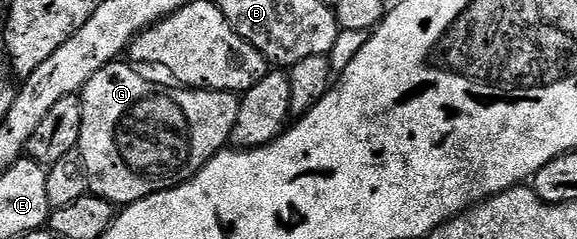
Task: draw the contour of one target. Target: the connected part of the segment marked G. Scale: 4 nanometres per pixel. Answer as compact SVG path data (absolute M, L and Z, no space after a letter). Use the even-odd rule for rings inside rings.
M113 61L94 74L81 91L83 119L77 148L85 160L85 172L89 172L89 191L123 208L189 181L208 160L230 143L239 111L239 98L230 90L170 90L167 86L158 86L142 78L134 69L138 70L130 61ZM154 142L159 142L159 158L155 155Z

